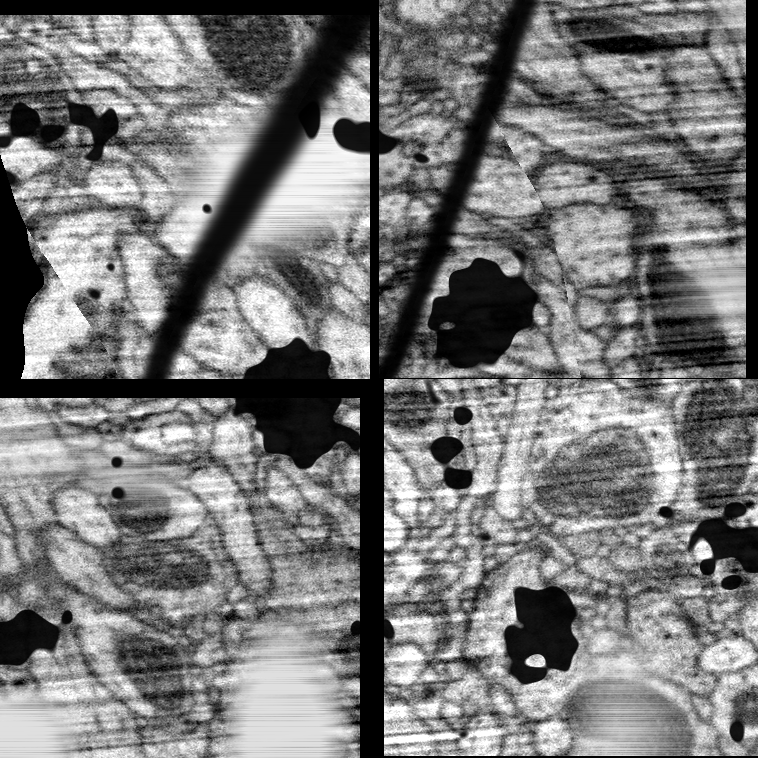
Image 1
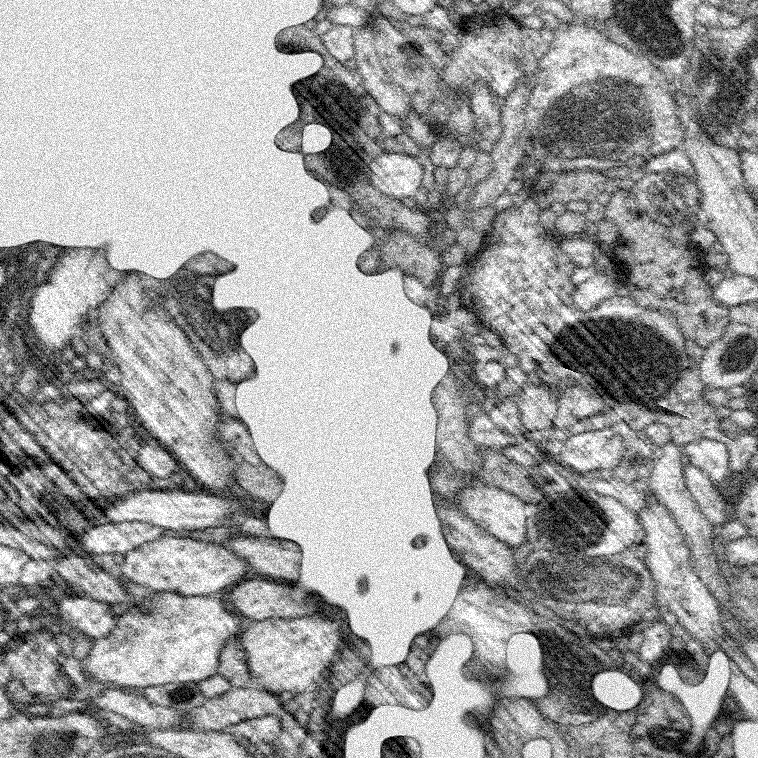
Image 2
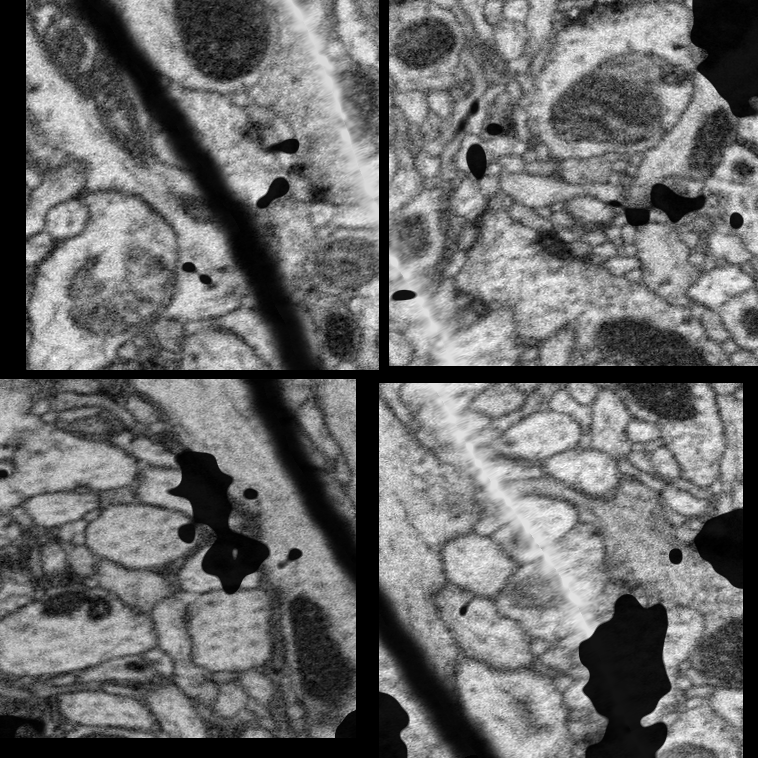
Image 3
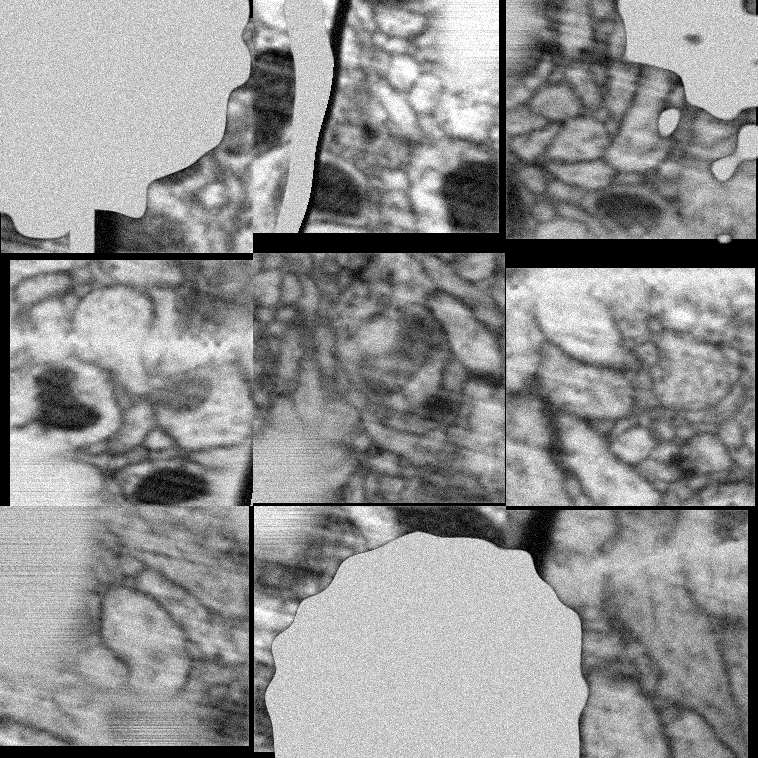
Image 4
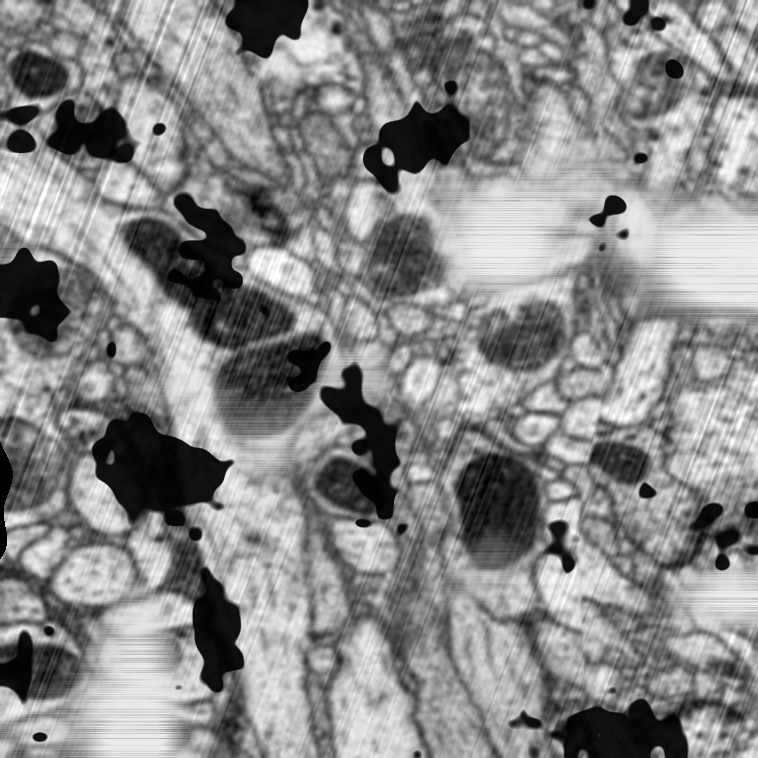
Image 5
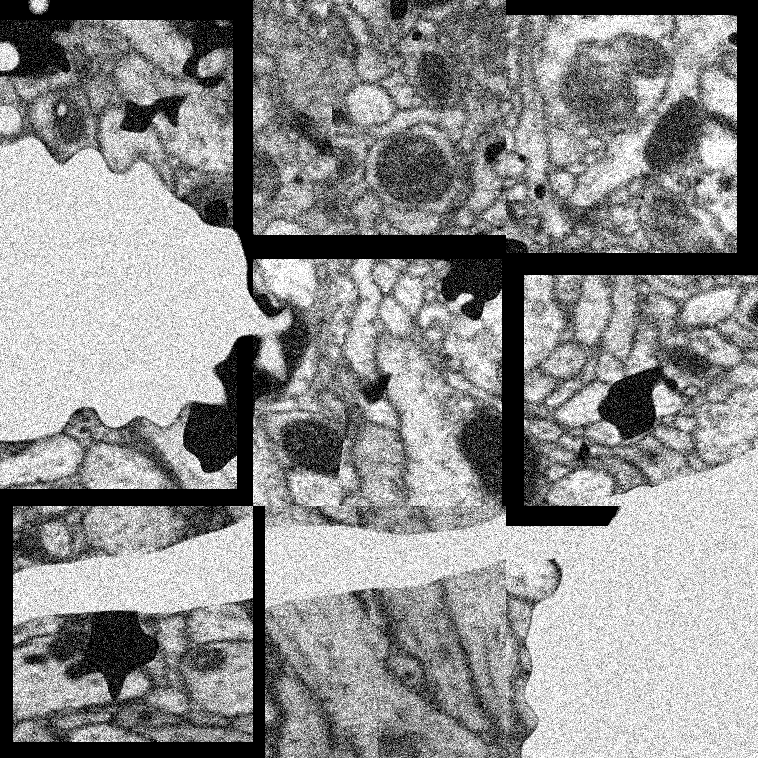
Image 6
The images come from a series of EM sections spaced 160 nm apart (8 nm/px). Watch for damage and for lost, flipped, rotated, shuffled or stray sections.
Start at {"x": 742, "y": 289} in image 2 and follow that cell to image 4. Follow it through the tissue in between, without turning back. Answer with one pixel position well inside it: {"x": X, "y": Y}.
{"x": 644, "y": 141}

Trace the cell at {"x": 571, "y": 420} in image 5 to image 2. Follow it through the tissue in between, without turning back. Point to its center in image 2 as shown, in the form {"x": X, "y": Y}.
{"x": 598, "y": 451}

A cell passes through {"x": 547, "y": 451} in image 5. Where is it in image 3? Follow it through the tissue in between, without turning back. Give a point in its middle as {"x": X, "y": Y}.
{"x": 594, "y": 474}

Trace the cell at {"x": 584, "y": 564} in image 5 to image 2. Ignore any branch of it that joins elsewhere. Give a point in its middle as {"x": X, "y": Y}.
{"x": 500, "y": 515}

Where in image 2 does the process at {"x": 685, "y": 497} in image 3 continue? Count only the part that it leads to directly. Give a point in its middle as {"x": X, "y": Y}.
{"x": 707, "y": 499}

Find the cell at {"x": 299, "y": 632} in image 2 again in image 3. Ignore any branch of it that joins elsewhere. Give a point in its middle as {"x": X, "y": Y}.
{"x": 231, "y": 630}

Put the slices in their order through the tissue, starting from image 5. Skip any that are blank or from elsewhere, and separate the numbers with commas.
5, 4, 6, 3, 1, 2

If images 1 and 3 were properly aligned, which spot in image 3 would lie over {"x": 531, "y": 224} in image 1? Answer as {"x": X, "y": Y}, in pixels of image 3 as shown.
{"x": 180, "y": 571}

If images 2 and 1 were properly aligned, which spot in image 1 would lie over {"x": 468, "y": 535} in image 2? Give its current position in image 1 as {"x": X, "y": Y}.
{"x": 37, "y": 522}

